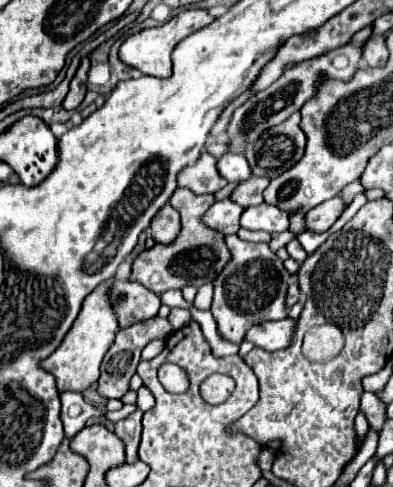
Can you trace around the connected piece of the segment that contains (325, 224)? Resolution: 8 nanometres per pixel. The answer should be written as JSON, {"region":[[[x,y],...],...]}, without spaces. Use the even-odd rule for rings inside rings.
{"region":[[[340,195],[314,207],[312,211],[306,213],[306,231],[312,231],[312,233],[328,231],[334,225],[334,221],[340,217],[342,209],[344,209],[344,203]]]}

